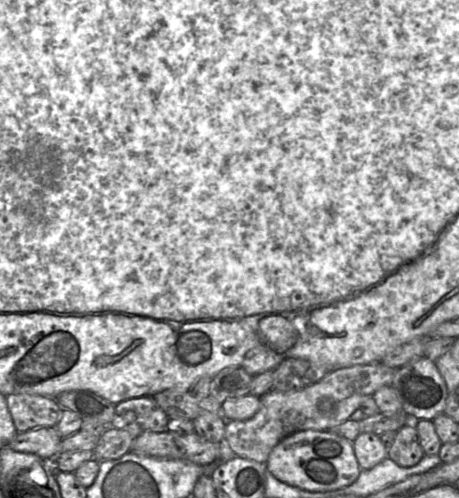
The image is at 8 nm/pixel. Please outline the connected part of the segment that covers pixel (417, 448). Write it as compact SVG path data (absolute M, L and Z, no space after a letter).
M405 425L397 431L388 457L402 467L416 465L425 455L416 426Z

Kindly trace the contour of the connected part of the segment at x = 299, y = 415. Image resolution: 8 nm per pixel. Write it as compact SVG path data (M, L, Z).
M382 363L354 365L332 371L318 382L299 390L286 392L270 390L260 396L260 406L253 417L247 420L226 421L225 447L238 457L266 463L274 446L283 438L303 430L327 431L349 419L351 414L359 409L364 397L372 396L382 386L391 386L396 370Z

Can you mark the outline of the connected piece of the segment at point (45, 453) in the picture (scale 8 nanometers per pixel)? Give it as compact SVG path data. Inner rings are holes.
M43 427L18 432L8 447L17 452L35 454L43 459L56 457L62 437L55 427Z

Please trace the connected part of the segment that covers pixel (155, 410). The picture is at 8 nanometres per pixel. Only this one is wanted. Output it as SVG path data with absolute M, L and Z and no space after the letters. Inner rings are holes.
M142 396L116 404L111 427L123 428L132 436L138 437L145 431L168 431L168 420L168 415L152 396Z

